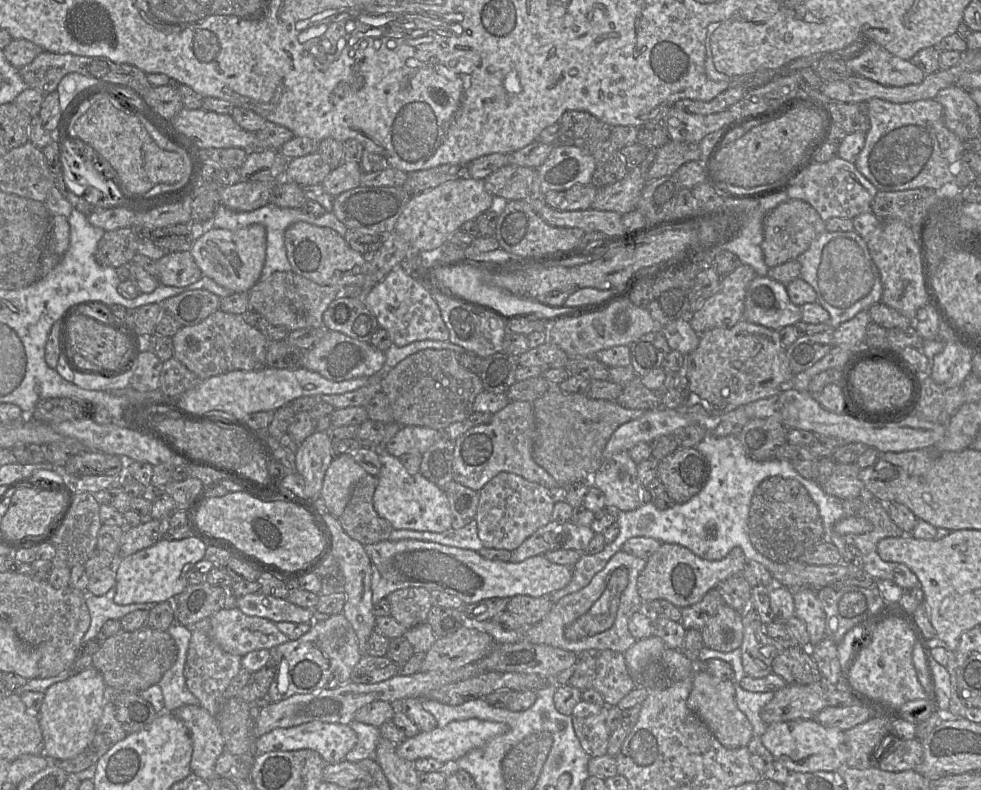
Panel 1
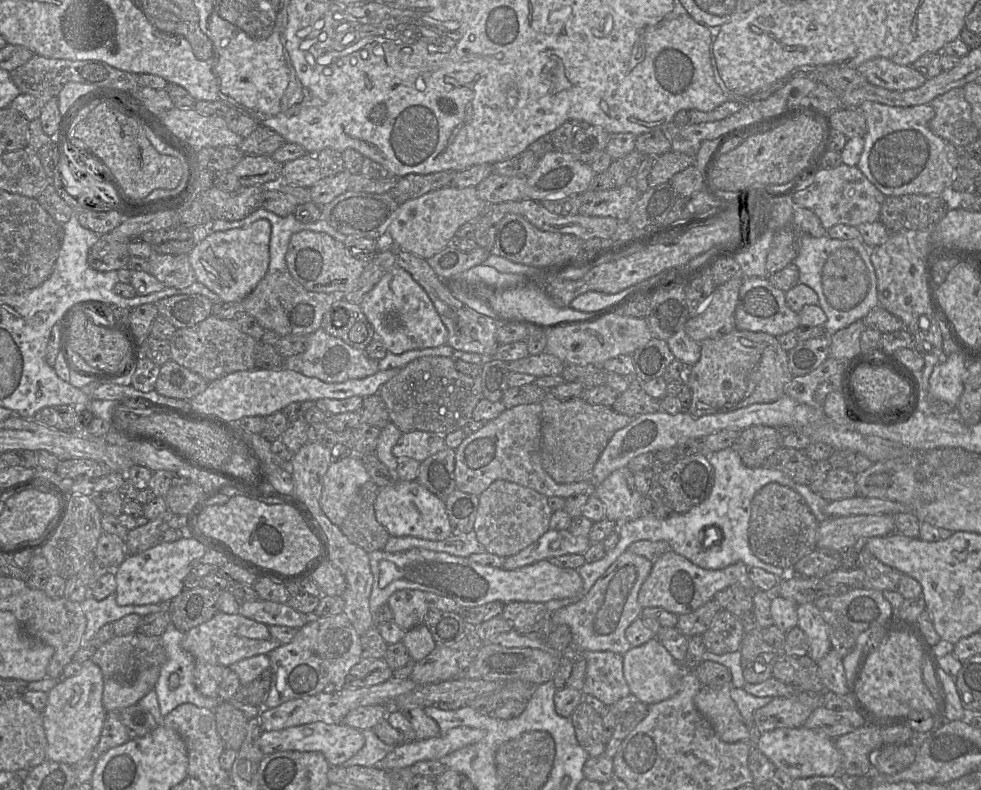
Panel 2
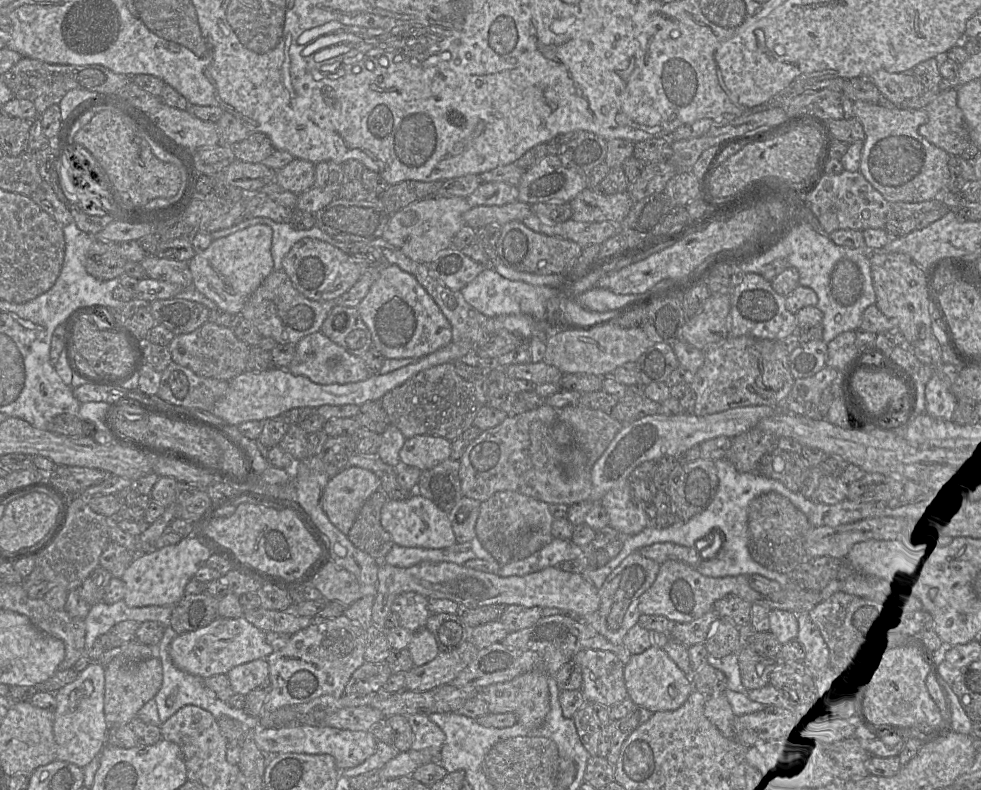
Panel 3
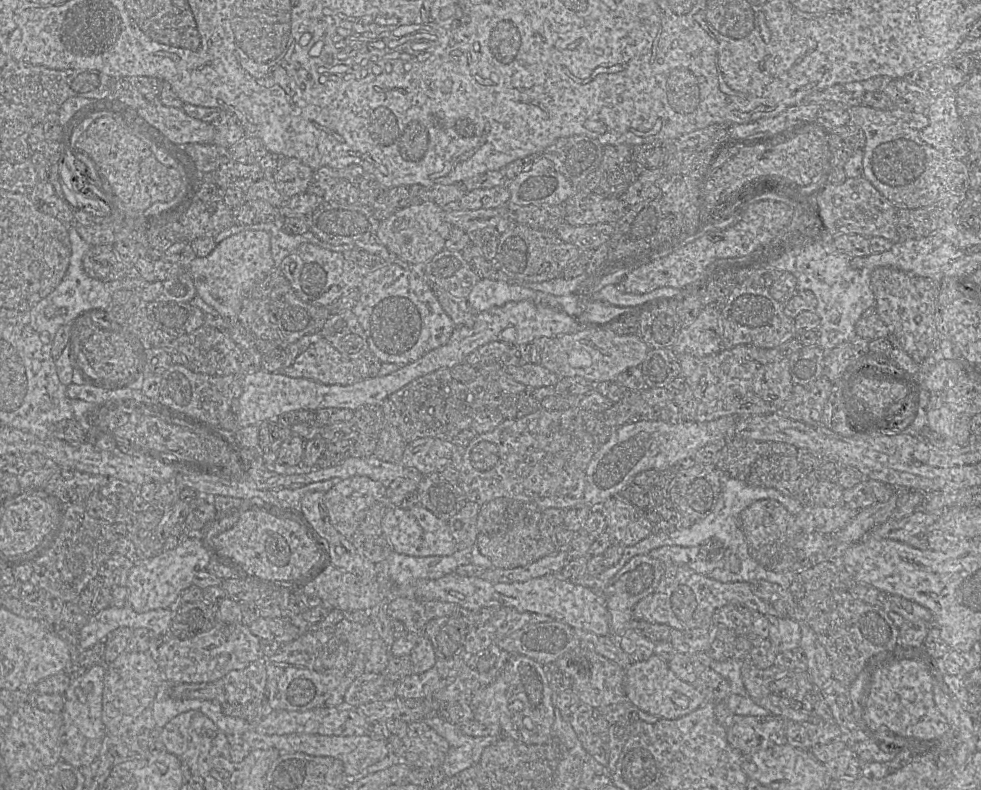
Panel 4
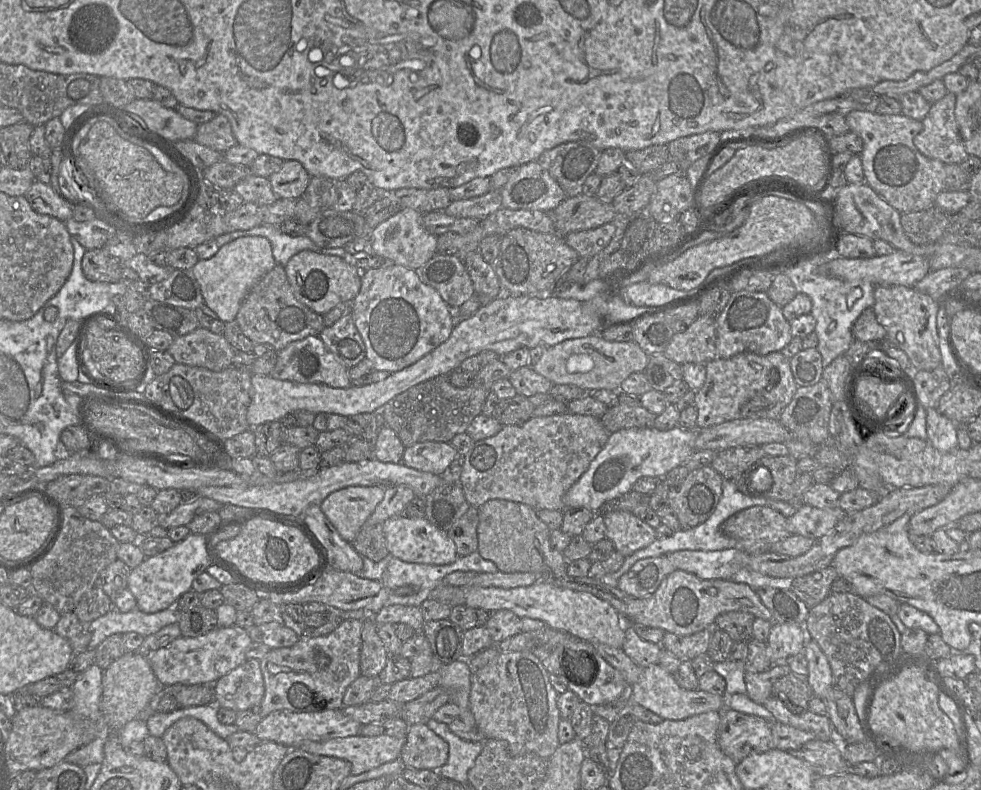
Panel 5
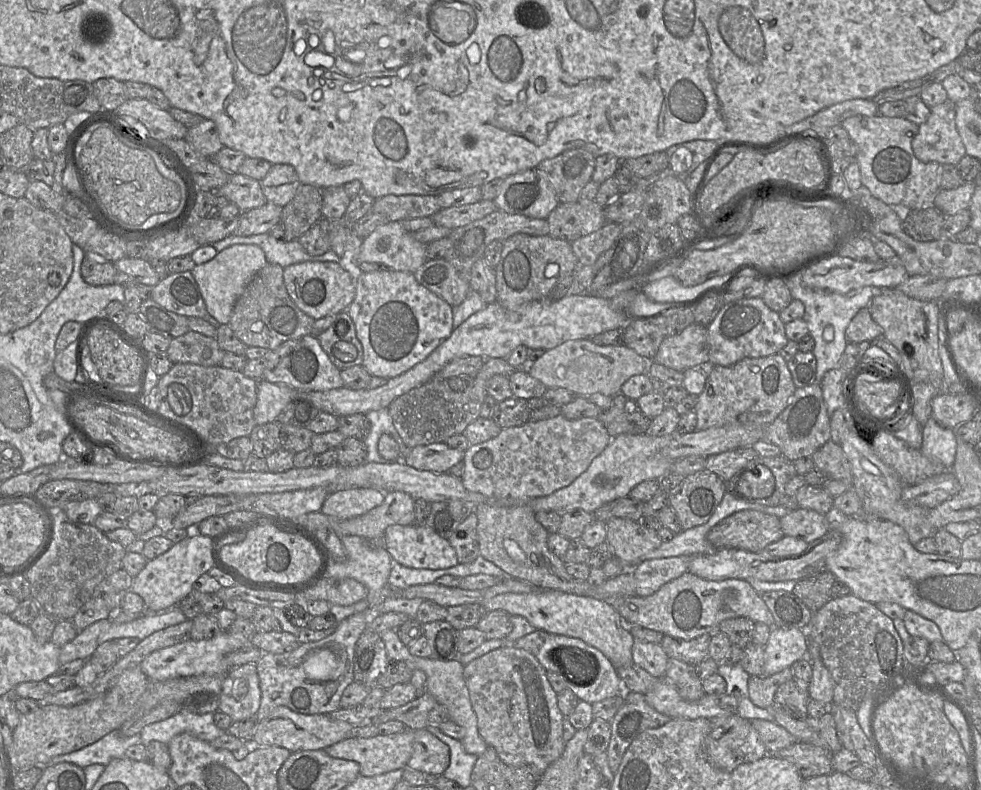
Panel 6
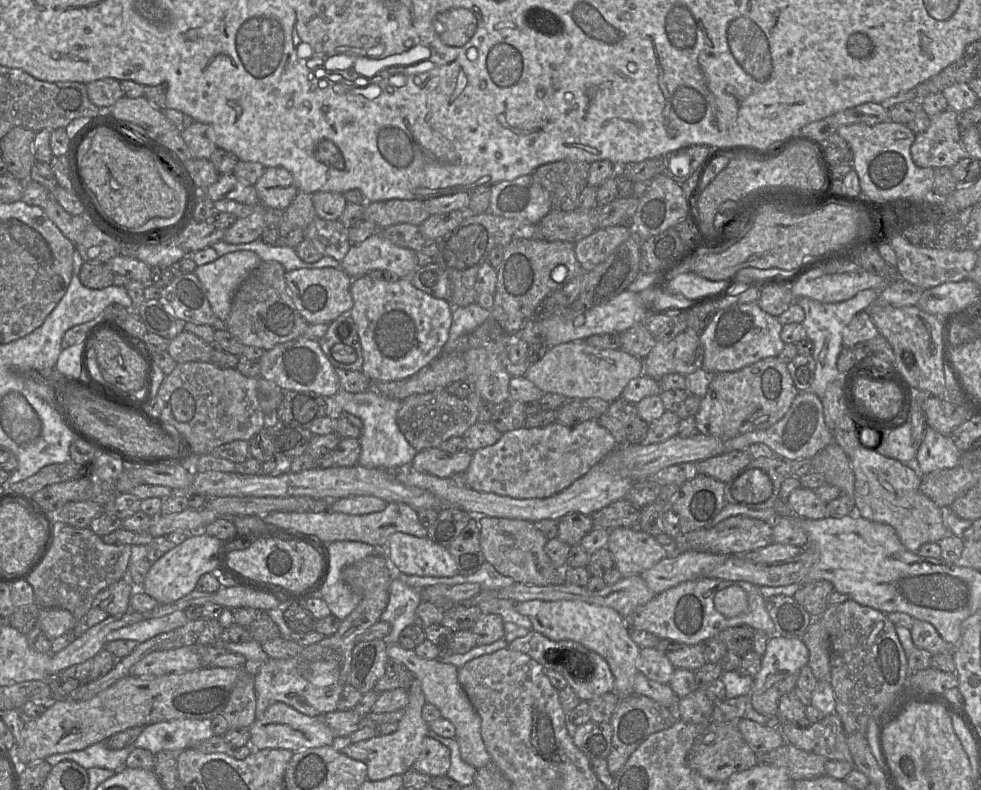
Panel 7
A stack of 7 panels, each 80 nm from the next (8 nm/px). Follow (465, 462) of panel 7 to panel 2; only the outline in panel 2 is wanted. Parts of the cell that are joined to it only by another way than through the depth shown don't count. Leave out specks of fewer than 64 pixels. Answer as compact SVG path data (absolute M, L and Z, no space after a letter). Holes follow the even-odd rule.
M419 430L402 433L392 453L396 458L409 457L422 462L447 447L444 437L435 432Z

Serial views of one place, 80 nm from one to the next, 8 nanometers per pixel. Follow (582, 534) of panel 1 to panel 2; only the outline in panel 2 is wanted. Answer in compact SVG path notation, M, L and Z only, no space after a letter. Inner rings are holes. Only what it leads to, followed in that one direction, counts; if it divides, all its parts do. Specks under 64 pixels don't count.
M550 528L523 550L506 557L502 568L514 570L540 560L549 560L552 557L584 554L590 544L589 538L586 536L574 536L568 529L554 530Z

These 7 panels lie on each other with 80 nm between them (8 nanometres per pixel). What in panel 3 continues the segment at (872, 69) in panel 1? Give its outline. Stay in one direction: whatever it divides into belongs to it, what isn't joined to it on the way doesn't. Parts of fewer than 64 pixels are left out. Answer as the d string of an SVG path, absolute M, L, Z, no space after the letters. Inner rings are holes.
M878 70L868 77L881 93L884 100L899 107L904 101L920 96L923 85L911 72L889 73Z

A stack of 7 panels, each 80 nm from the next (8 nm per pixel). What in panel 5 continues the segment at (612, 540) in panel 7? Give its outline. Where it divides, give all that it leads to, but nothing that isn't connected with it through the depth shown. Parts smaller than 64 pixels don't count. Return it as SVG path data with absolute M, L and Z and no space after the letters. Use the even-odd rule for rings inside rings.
M625 511L603 512L606 538L612 541L616 551L624 557L647 547L657 539L655 529L643 519Z

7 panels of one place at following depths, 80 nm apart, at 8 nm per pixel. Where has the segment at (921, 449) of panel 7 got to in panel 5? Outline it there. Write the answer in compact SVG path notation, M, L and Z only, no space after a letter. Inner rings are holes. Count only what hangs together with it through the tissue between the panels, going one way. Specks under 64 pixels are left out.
M937 408L926 410L926 432L929 443L940 452L951 452L957 447L957 425L943 416Z

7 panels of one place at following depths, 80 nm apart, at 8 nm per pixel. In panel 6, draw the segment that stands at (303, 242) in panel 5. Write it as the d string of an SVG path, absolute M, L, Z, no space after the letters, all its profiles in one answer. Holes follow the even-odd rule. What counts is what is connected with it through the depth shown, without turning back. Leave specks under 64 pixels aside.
M269 233L251 236L230 235L215 242L213 246L217 252L220 252L234 244L256 244L263 249L269 264L278 264L283 268L305 261L339 263L341 260L341 258L332 250L319 256L312 256L306 252L298 240L278 240Z

